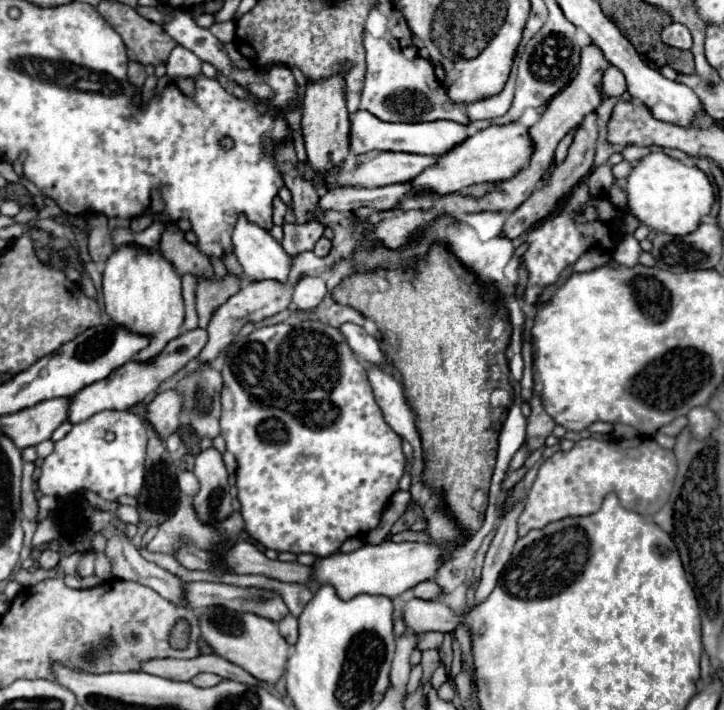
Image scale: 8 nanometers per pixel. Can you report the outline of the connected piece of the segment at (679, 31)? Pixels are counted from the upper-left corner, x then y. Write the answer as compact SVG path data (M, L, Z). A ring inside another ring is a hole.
M670 24L668 28L664 28L662 32L662 40L668 44L668 46L674 46L674 48L680 48L680 50L688 50L692 46L692 36L688 32L688 28L684 28L682 24Z

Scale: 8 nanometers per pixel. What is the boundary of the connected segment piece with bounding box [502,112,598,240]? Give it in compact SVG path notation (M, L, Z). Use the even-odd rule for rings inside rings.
M590 112L582 120L582 124L576 128L576 134L574 134L574 140L572 140L572 144L568 148L566 160L562 164L558 164L558 166L552 168L552 174L550 174L550 180L548 180L546 186L536 188L536 192L532 192L532 196L522 206L518 206L514 210L514 214L504 224L504 230L502 230L504 236L508 236L508 238L514 240L522 232L526 232L528 228L532 228L540 220L548 218L556 210L556 206L572 192L572 188L578 186L578 182L590 172L590 166L592 166L592 160L594 160L594 152L596 152L596 140L598 140L598 114L596 112Z

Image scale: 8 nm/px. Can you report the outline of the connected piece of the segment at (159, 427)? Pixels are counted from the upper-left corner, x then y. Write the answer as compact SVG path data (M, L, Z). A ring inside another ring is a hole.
M176 390L158 394L146 408L146 420L162 442L174 434L180 424L180 396L176 396Z

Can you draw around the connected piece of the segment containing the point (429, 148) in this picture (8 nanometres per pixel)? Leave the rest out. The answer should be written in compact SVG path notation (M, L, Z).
M358 110L350 118L350 150L354 154L366 154L370 150L388 150L388 152L414 152L414 154L430 154L430 156L442 156L462 144L468 138L468 126L450 122L450 120L438 120L438 122L418 122L418 124L390 124L376 120L370 112Z

